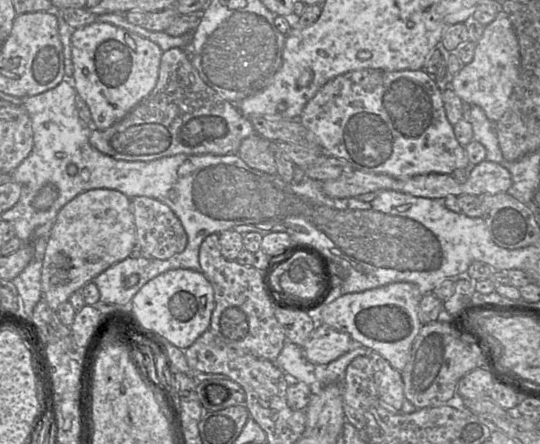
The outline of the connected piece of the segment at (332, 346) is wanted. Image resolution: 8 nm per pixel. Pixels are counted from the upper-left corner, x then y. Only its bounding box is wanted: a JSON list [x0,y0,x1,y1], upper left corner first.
[303,323,352,367]

